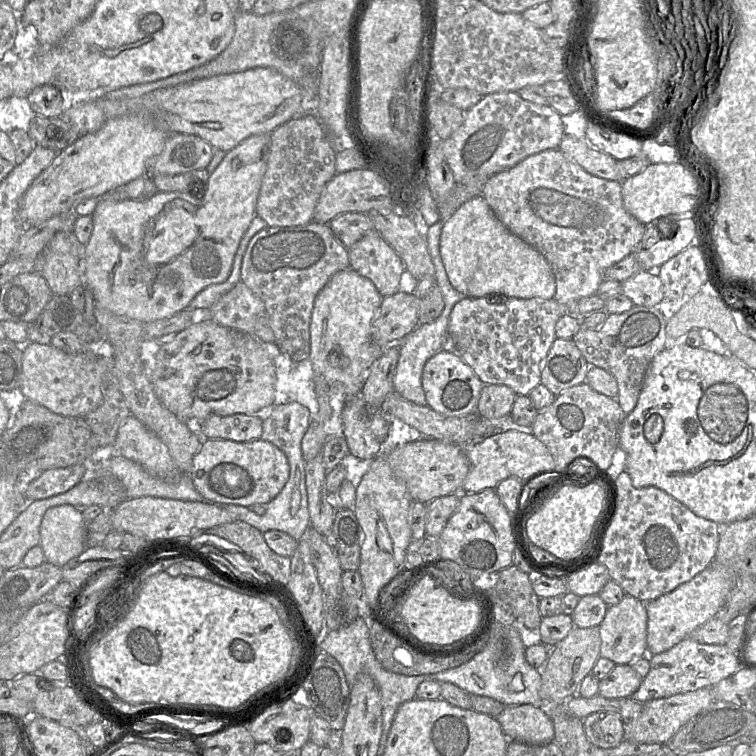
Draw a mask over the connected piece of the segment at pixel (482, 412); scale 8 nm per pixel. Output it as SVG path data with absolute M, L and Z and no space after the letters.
M484 384L476 413L488 420L508 418L517 394L508 386Z

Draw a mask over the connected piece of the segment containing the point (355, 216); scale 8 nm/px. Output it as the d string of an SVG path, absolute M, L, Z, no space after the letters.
M357 212L338 215L330 221L329 226L337 239L348 249L365 235L375 231L368 214Z

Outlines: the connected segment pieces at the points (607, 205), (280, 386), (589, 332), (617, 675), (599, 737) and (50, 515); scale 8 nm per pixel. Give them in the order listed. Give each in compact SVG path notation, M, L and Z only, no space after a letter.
M559 148L545 150L543 152L528 156L517 165L492 175L485 183L481 195L492 209L496 217L510 232L534 247L547 260L552 269L556 282L554 299L561 304L576 302L584 297L595 295L600 283L604 280L605 270L622 260L624 257L630 255L644 234L645 225L630 215L624 208L621 182L609 181L589 174L574 161L569 160L559 150Z
M276 343L270 348L270 356L276 369L275 397L268 407L257 415L265 420L281 404L298 402L310 412L310 422L319 412L319 404L315 392L314 370L310 359L294 361L282 352Z
M634 305L626 312L608 314L599 328L581 327L572 338L590 366L602 368L614 376L618 385L616 400L625 415L637 404L645 373L652 359L669 343L665 325L665 318L657 306Z
M630 664L616 665L599 681L598 695L608 699L629 698L638 690L642 679Z
M599 711L583 719L589 742L598 748L617 747L624 740L624 724L614 712Z
M68 504L49 508L40 526L45 560L58 567L78 557L86 548L86 521L82 509Z

